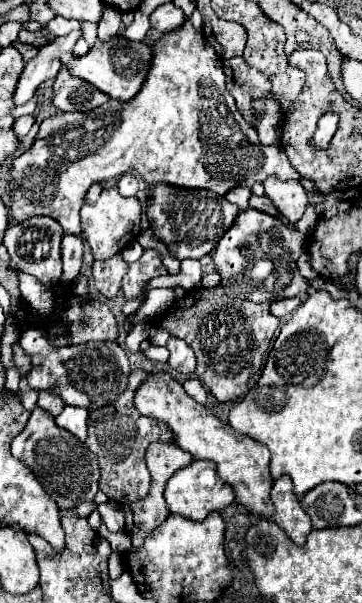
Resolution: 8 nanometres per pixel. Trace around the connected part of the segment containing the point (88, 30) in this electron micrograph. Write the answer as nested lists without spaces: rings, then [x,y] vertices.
[[[81,22],[80,27],[83,32],[83,38],[89,45],[89,49],[93,48],[95,41],[98,38],[97,25],[90,22]]]

